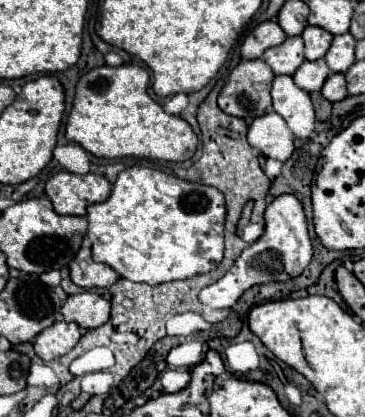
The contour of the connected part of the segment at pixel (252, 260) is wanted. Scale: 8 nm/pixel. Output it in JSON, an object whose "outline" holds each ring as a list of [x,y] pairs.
{"outline":[[[280,195],[266,207],[264,221],[266,227],[262,237],[256,243],[248,245],[246,251],[242,251],[234,267],[220,281],[204,287],[198,293],[202,305],[208,305],[212,309],[230,309],[250,287],[298,277],[308,267],[308,263],[312,261],[312,241],[302,203],[294,195]]]}

